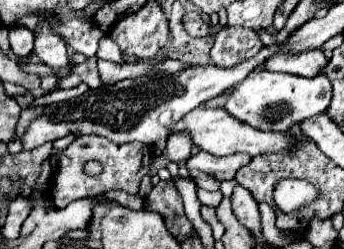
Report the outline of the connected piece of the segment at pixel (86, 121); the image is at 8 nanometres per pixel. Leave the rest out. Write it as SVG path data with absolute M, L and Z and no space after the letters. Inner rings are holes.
M264 46L254 58L244 60L234 68L216 68L214 64L206 64L192 66L178 74L146 74L134 80L120 80L116 84L102 86L98 90L88 90L76 100L50 104L46 106L44 114L38 120L34 120L26 130L26 134L22 136L24 150L32 150L44 142L52 142L68 134L74 136L94 134L108 138L110 142L116 144L138 140L148 144L159 154L166 146L166 138L170 136L168 128L172 128L176 120L182 120L192 108L240 84L256 66L260 66L272 54L276 54L276 46Z

